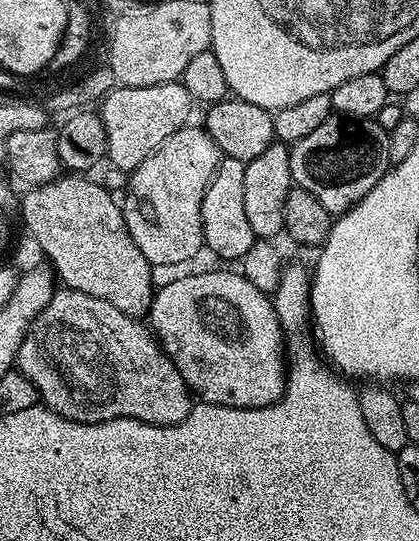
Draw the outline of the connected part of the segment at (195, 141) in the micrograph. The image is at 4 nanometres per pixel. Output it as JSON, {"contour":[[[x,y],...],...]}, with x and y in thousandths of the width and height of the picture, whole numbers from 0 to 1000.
{"contour":[[[480,233],[432,235],[391,268],[382,268],[320,316],[308,318],[310,340],[301,346],[301,368],[289,370],[291,399],[305,416],[315,445],[344,468],[344,475],[370,495],[415,494],[422,486],[444,486],[475,462],[484,462],[482,445],[482,373],[501,331],[520,309],[525,281],[506,253]]]}

